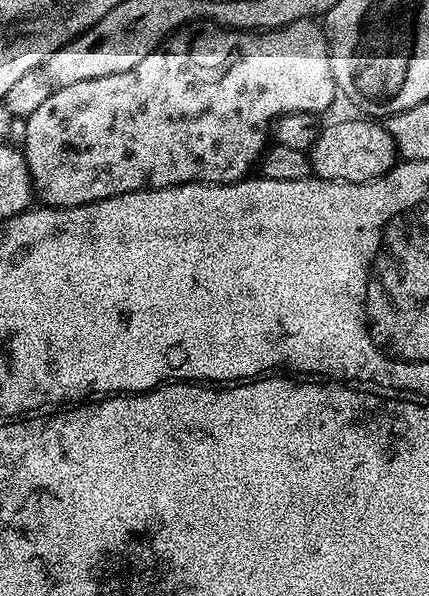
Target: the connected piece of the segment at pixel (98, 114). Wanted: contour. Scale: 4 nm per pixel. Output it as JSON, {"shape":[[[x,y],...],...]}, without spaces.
{"shape":[[[302,19],[275,31],[248,33],[233,31],[218,25],[207,25],[204,31],[180,29],[170,36],[163,45],[149,57],[145,57],[133,69],[109,77],[97,77],[93,81],[77,81],[77,85],[55,87],[49,97],[32,115],[26,116],[25,137],[21,150],[31,174],[31,190],[34,198],[44,207],[80,207],[86,203],[96,203],[109,197],[117,197],[134,191],[156,191],[162,187],[180,187],[186,183],[240,183],[256,170],[269,146],[269,132],[280,116],[293,113],[316,114],[337,99],[337,88],[331,54],[327,52],[327,37],[322,26],[310,19]]]}

